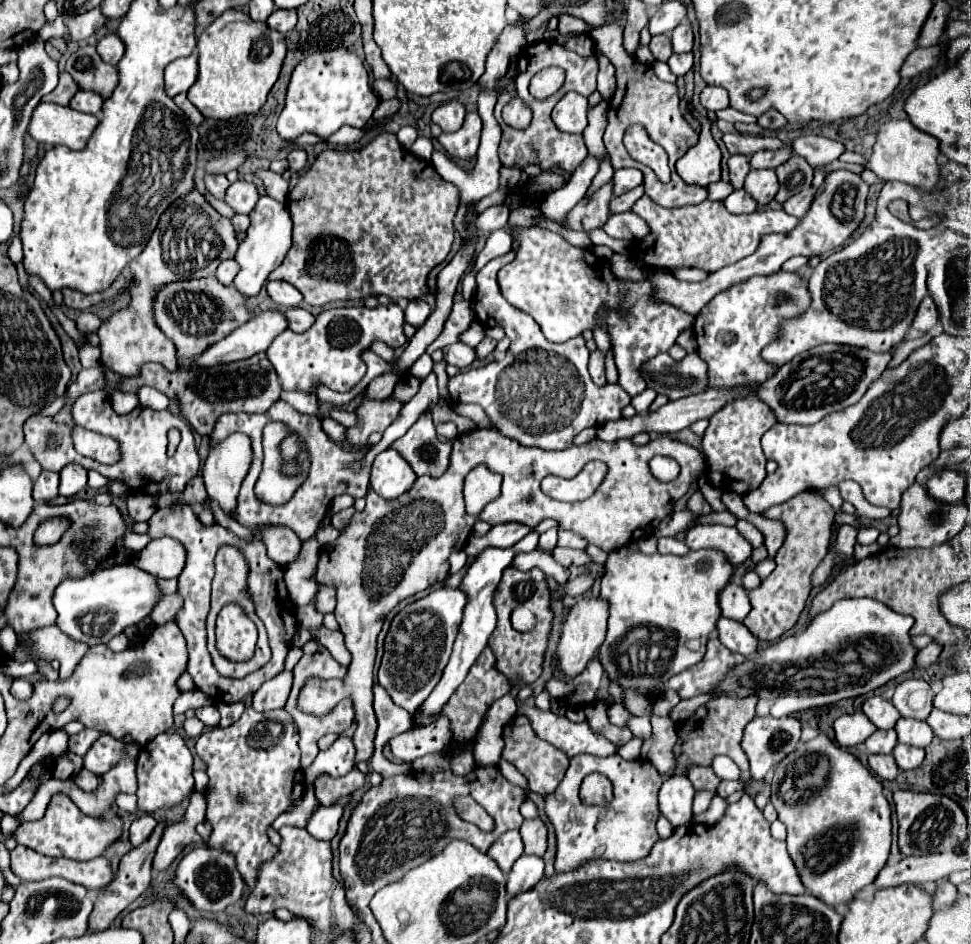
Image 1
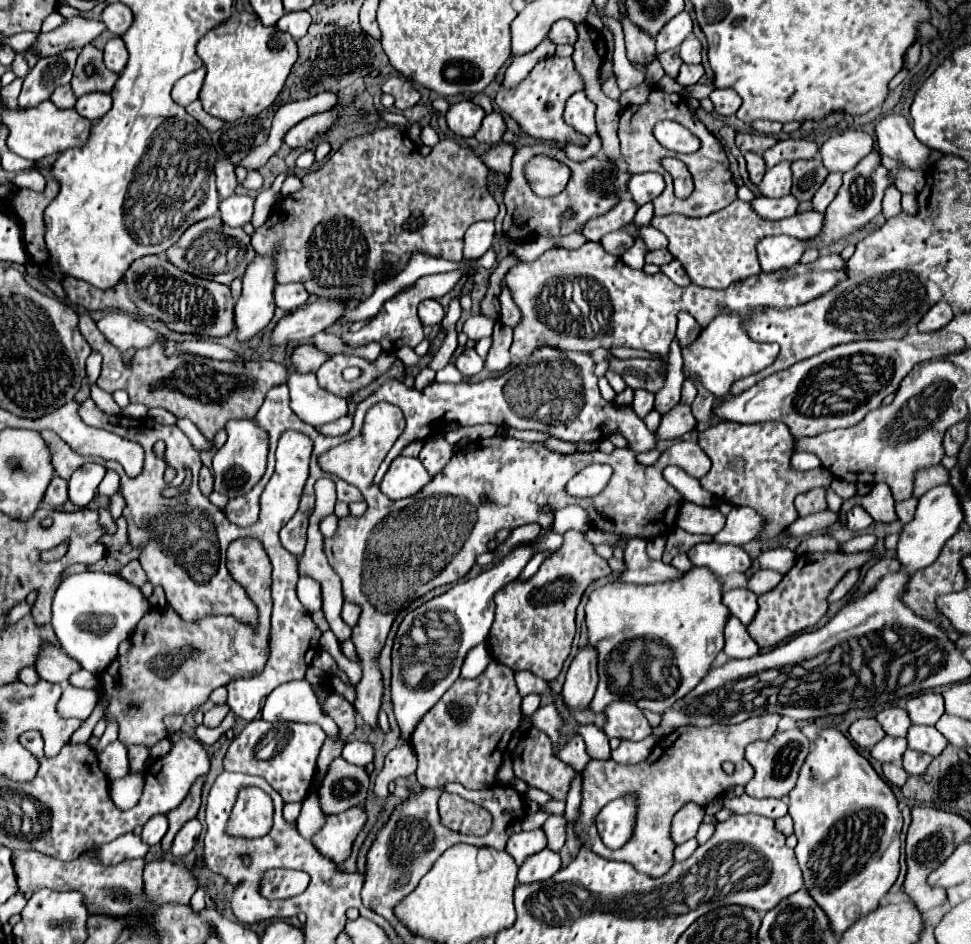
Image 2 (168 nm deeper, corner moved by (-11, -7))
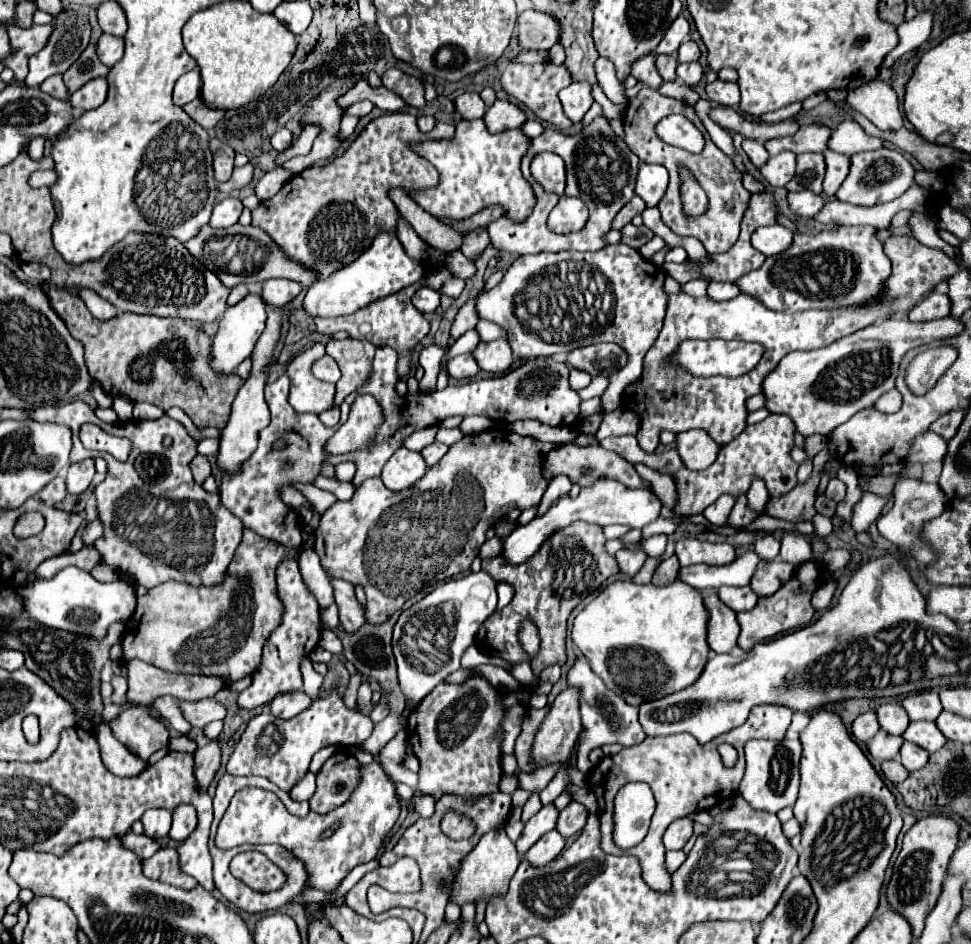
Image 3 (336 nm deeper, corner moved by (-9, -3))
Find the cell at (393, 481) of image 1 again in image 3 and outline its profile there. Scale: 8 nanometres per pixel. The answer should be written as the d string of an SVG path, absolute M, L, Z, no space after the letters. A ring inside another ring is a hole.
M400 447L384 465L382 481L388 489L402 491L414 485L426 473L426 469L428 465L418 451L408 451L406 447Z

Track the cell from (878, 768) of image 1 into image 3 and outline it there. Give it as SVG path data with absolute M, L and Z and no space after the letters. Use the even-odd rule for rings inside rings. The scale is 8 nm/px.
M884 761L882 763L882 773L888 781L892 781L894 785L896 783L902 783L906 777L908 777L908 771L900 765L900 761Z

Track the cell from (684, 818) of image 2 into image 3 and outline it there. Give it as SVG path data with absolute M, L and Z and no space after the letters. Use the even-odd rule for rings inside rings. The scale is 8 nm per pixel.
M688 817L678 819L676 823L672 823L666 833L664 833L664 847L666 849L682 849L688 839L692 837L692 821Z

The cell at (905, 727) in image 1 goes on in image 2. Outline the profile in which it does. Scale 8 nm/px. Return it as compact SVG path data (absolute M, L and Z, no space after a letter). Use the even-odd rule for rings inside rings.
M912 725L906 739L908 739L908 749L928 753L932 757L940 755L948 745L944 735L936 727L926 727L926 725Z

